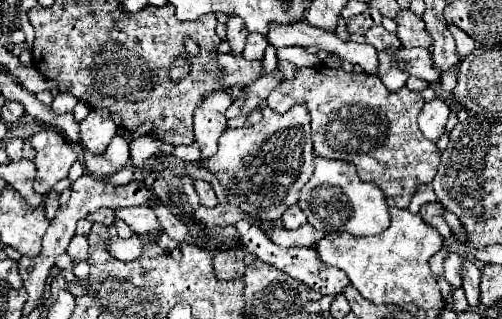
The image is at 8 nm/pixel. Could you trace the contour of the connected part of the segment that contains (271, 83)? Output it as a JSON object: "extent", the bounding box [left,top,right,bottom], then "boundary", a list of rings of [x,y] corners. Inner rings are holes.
{"extent":[243,67,283,115],"boundary":[[[275,67],[273,73],[263,75],[259,81],[247,85],[249,95],[247,95],[247,103],[243,105],[243,115],[247,115],[251,109],[257,109],[259,103],[261,103],[263,99],[267,99],[267,95],[269,95],[269,93],[277,87],[277,83],[281,83],[281,81],[283,81],[283,79],[281,79],[281,71],[279,71],[279,67]]]}

